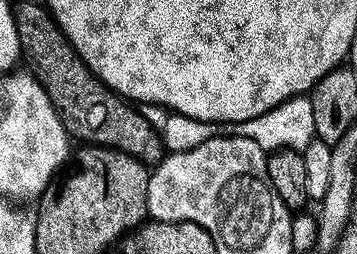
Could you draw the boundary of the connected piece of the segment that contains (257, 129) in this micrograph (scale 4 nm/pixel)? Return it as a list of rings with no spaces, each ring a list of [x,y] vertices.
[[[296,95],[293,99],[282,101],[274,109],[270,109],[261,115],[255,115],[250,121],[241,123],[211,123],[210,121],[198,121],[194,117],[186,117],[175,113],[168,113],[164,116],[164,122],[159,128],[159,133],[164,141],[164,146],[169,152],[185,151],[202,145],[202,141],[210,141],[221,135],[241,135],[250,137],[250,141],[258,141],[265,153],[274,151],[298,151],[303,153],[306,145],[314,137],[312,130],[312,104],[308,95]]]

